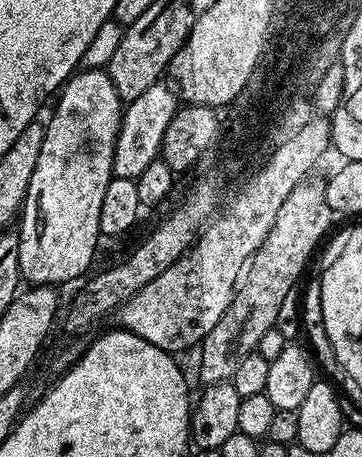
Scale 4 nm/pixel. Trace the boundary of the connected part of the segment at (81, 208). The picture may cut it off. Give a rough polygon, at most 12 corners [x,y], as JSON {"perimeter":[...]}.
{"perimeter":[[76,71],[17,221],[19,275],[88,275],[125,107]]}

